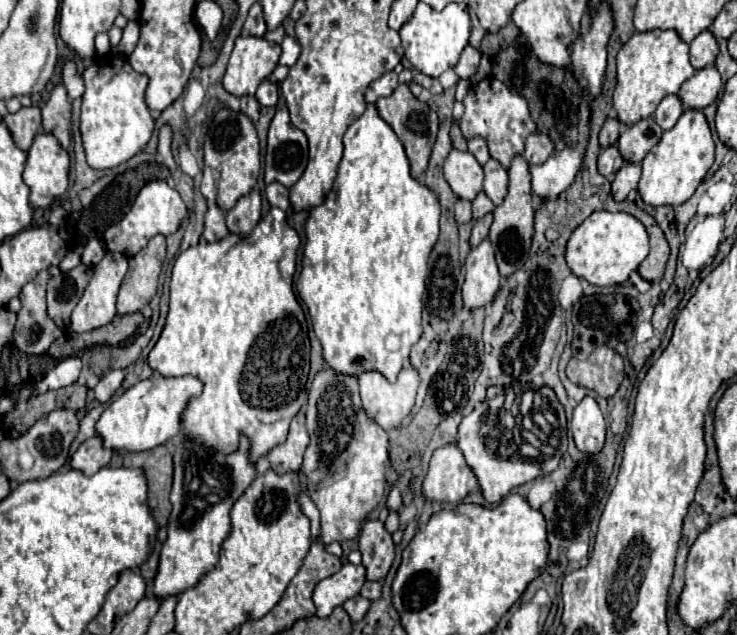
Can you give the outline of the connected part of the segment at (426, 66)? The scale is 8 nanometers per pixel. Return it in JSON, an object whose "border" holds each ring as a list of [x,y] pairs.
{"border":[[[419,2],[413,18],[399,30],[399,36],[403,42],[405,58],[411,62],[411,66],[431,78],[439,78],[445,70],[457,64],[463,48],[469,44],[469,32],[471,20],[469,12],[463,6],[451,2],[445,10],[435,12],[425,2]]]}

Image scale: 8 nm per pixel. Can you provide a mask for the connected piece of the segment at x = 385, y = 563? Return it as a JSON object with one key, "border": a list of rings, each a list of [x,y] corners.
{"border":[[[367,520],[359,534],[359,552],[367,570],[367,580],[383,580],[391,568],[395,546],[391,534],[379,520]]]}

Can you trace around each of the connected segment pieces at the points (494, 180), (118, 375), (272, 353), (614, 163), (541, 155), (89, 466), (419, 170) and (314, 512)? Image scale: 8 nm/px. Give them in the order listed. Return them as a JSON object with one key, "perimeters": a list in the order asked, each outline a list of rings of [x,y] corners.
{"perimeters":[[[[489,160],[483,166],[483,170],[485,170],[483,192],[487,192],[491,202],[499,206],[507,196],[507,170],[497,160]]],[[[111,370],[111,372],[109,372],[107,376],[103,376],[103,378],[99,380],[99,384],[93,388],[95,398],[97,398],[99,402],[109,402],[111,396],[115,394],[115,390],[121,386],[123,378],[125,378],[125,372],[123,372],[123,370]]],[[[271,208],[267,216],[259,220],[255,230],[251,232],[249,238],[239,238],[237,234],[229,234],[227,238],[213,242],[213,244],[197,244],[181,252],[173,264],[173,278],[171,278],[171,298],[169,298],[169,314],[165,328],[161,332],[161,338],[149,352],[147,360],[151,370],[159,372],[161,376],[197,376],[203,382],[203,392],[201,396],[195,396],[187,402],[183,414],[181,414],[181,434],[187,440],[193,440],[199,446],[215,448],[219,452],[235,452],[239,448],[239,436],[245,434],[251,440],[249,448],[249,458],[253,452],[267,452],[267,446],[263,446],[263,428],[273,428],[275,430],[289,430],[289,422],[293,416],[301,410],[305,402],[305,384],[307,384],[307,374],[309,374],[309,336],[307,336],[307,320],[303,314],[301,304],[295,298],[293,292],[293,274],[295,274],[295,258],[297,258],[297,248],[299,248],[299,236],[297,232],[285,222],[285,212],[279,208]]],[[[609,146],[601,150],[599,154],[599,172],[607,178],[613,178],[613,174],[623,166],[623,156],[619,154],[617,146]]],[[[533,134],[533,136],[527,138],[523,158],[525,158],[531,166],[543,164],[543,160],[547,160],[551,154],[553,154],[553,142],[551,142],[545,134]]],[[[93,436],[89,440],[85,440],[77,452],[71,456],[69,460],[69,466],[73,470],[79,470],[83,472],[85,476],[91,476],[95,472],[99,472],[99,468],[107,466],[111,460],[111,450],[103,448],[101,444],[101,438],[99,436]]],[[[399,84],[397,90],[391,96],[379,98],[377,100],[377,110],[379,110],[379,116],[391,126],[391,130],[403,142],[405,154],[407,154],[409,164],[411,164],[411,176],[415,180],[419,180],[421,174],[427,170],[427,162],[429,162],[429,156],[431,156],[431,148],[435,144],[435,136],[437,136],[437,128],[439,128],[437,114],[427,104],[419,102],[405,84]]],[[[301,492],[298,496],[299,506],[302,512],[309,518],[311,524],[311,537],[314,541],[320,532],[320,514],[317,507],[306,493]]]]}

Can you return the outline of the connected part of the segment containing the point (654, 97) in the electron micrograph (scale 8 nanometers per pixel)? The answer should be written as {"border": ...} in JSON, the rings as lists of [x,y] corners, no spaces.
{"border":[[[675,30],[635,32],[617,54],[617,86],[613,90],[613,106],[623,124],[633,124],[653,116],[655,108],[667,94],[677,94],[681,84],[695,74],[689,64],[689,44]]]}

